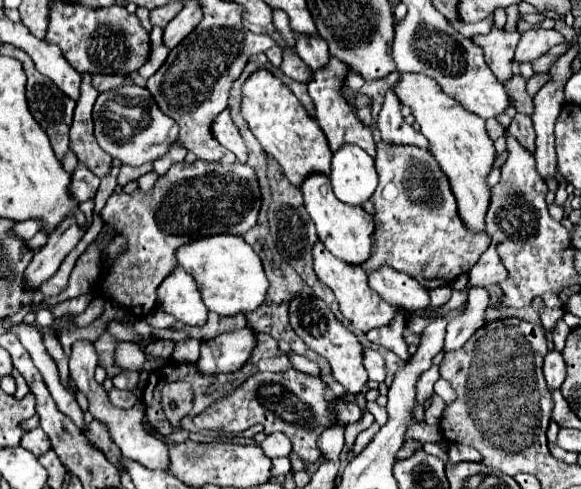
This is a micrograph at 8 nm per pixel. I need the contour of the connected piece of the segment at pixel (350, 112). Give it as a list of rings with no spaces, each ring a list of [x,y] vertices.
[[[331,58],[327,68],[315,72],[313,80],[309,82],[309,96],[313,98],[313,104],[315,104],[315,118],[317,118],[317,124],[321,126],[321,130],[325,132],[327,136],[327,142],[329,142],[329,148],[333,152],[339,150],[339,146],[343,144],[355,144],[355,146],[361,146],[371,158],[375,158],[375,142],[371,138],[371,132],[369,128],[361,126],[361,122],[357,120],[355,116],[355,110],[345,102],[345,98],[341,96],[341,90],[343,88],[343,80],[345,80],[345,74],[347,74],[347,66],[343,62],[339,62],[337,58]]]

